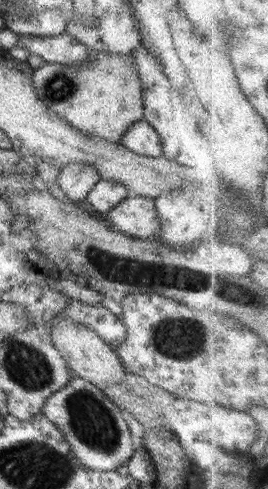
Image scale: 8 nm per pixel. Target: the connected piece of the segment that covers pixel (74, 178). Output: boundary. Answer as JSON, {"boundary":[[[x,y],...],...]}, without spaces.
{"boundary":[[[72,163],[60,168],[57,183],[68,198],[82,204],[88,192],[100,180],[96,167],[86,166],[86,163]]]}

